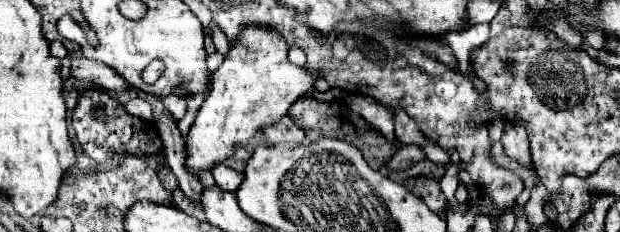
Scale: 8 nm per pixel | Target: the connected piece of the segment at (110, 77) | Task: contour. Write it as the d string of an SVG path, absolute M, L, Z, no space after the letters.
M79 53L69 55L71 57L71 77L75 79L83 79L89 81L95 87L107 89L107 91L125 91L129 89L129 85L125 83L123 77L119 77L113 69L107 69L107 65L93 61L93 59L85 59Z

